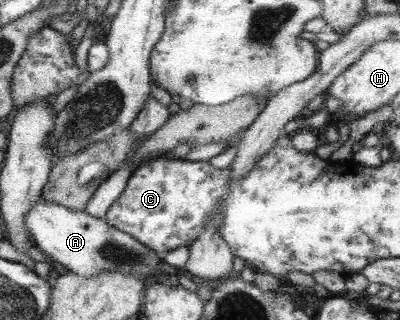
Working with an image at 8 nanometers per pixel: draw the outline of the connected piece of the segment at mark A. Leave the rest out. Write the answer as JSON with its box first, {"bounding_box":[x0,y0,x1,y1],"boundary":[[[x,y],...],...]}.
{"bounding_box":[25,197,167,284],"boundary":[[[43,197],[25,215],[25,226],[34,246],[61,263],[68,272],[82,278],[94,278],[100,271],[122,271],[151,284],[167,268],[161,254],[121,229],[108,225],[104,219],[92,217],[85,210],[72,211]]]}

